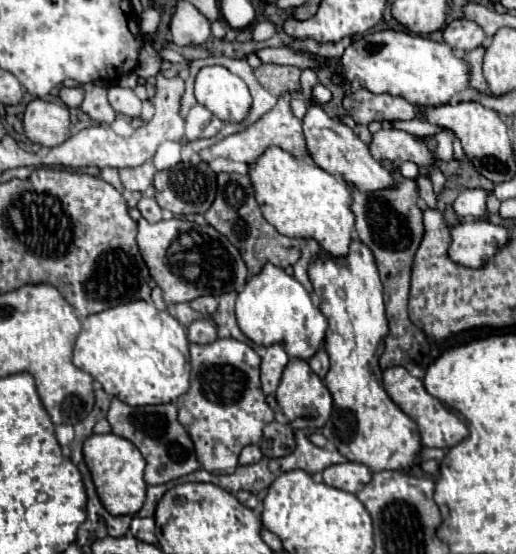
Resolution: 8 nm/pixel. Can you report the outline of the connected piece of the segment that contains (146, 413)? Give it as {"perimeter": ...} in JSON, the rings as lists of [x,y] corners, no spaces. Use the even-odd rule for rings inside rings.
{"perimeter":[[[112,399],[106,419],[110,421],[114,435],[120,435],[120,437],[132,441],[140,449],[142,457],[146,459],[144,481],[148,485],[162,485],[162,483],[168,483],[172,479],[184,477],[184,475],[200,469],[192,439],[190,439],[188,431],[180,425],[174,403],[130,407],[130,405],[122,403],[120,399]]]}

